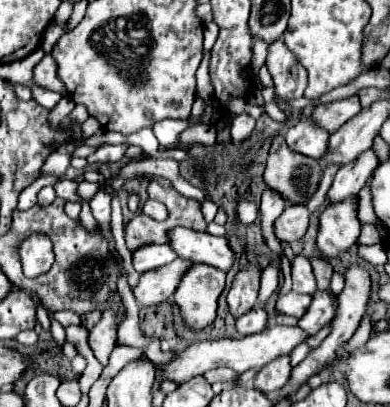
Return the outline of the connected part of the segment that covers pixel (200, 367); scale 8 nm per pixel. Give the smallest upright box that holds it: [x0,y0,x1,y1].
[164,327,304,383]

